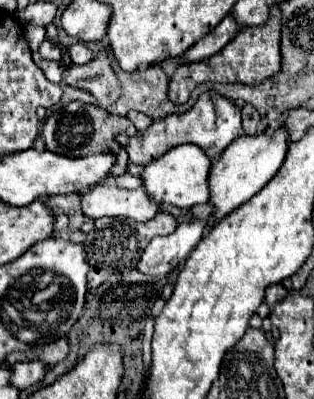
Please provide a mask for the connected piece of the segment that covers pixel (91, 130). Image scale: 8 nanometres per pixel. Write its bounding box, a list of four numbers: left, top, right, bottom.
[42,101,130,177]

